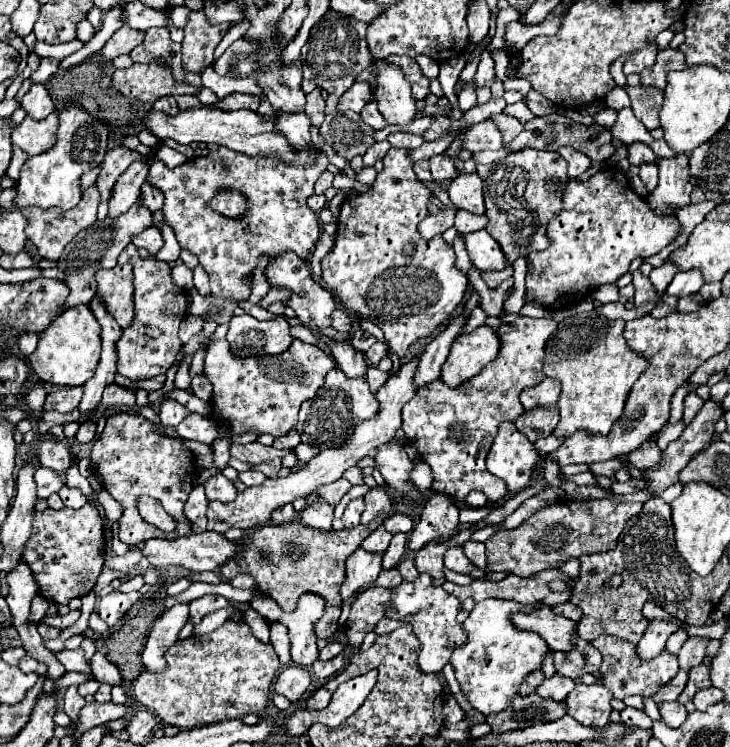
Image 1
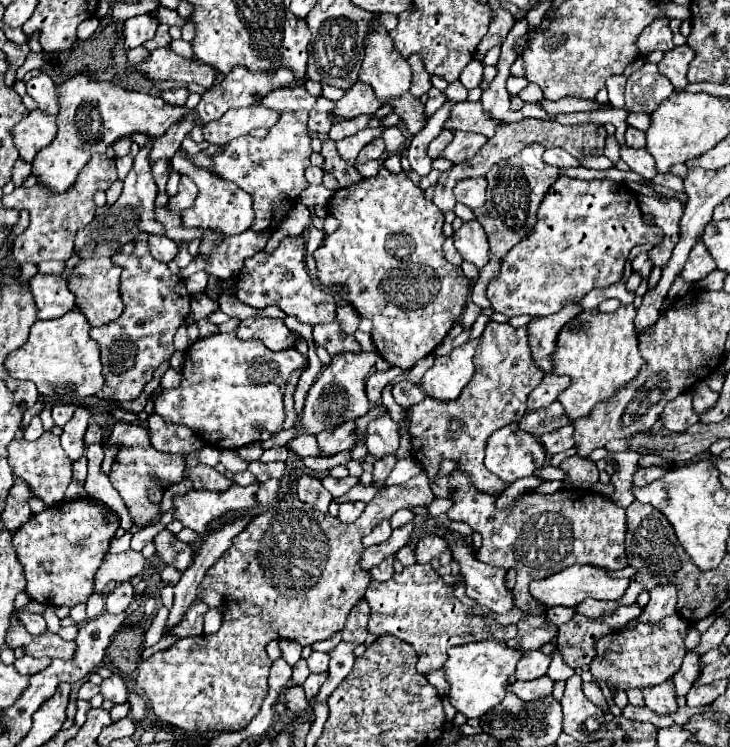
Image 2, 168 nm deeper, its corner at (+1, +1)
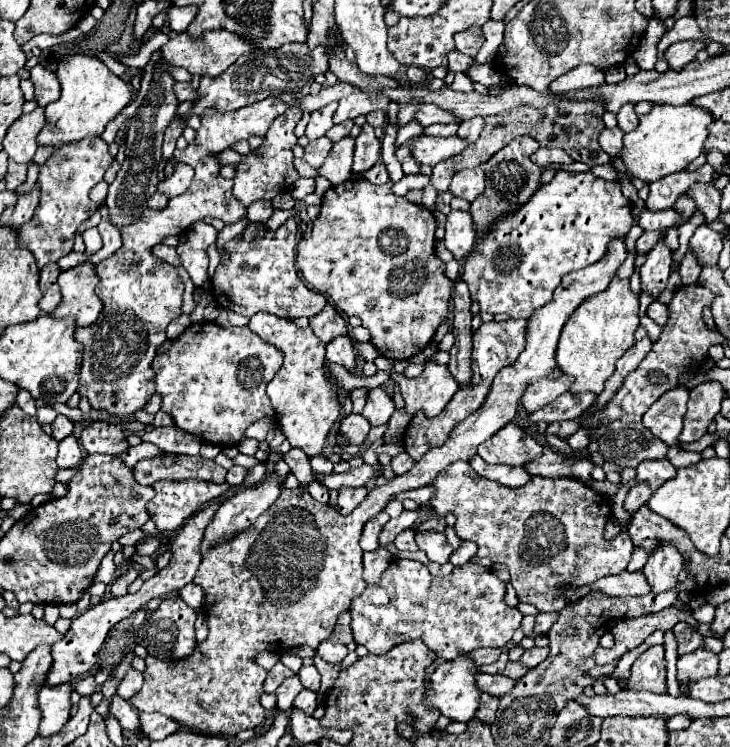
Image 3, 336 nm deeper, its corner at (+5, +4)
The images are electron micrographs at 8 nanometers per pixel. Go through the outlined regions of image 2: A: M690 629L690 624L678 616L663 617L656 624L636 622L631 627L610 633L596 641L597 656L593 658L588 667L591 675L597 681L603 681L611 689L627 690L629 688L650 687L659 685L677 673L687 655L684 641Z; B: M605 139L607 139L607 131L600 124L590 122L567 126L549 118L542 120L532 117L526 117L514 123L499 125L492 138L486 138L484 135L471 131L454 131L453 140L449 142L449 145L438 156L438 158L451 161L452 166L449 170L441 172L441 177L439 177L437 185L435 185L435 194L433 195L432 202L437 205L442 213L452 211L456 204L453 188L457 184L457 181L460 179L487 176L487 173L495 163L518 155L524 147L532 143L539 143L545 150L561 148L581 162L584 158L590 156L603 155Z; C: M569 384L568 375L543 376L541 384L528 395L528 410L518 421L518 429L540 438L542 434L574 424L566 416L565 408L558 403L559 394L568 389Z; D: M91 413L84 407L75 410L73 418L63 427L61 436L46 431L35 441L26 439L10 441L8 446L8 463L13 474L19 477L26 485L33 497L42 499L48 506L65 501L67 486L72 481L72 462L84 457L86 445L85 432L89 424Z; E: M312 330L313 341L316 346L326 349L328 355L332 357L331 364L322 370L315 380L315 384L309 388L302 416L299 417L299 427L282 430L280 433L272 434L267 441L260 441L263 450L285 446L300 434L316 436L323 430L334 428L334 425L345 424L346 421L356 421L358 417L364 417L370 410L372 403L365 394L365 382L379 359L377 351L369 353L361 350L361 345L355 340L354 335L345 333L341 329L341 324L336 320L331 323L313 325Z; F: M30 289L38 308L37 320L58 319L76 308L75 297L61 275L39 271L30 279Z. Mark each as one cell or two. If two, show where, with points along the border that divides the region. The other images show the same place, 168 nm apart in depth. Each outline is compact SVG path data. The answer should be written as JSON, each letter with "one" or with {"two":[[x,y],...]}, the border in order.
{"A":"one","B":{"two":[[488,138],[473,156],[452,164]]},"C":{"two":[[557,400],[542,408],[527,410]]},"D":{"two":[[60,437],[59,442],[62,449],[71,462]]},"E":{"two":[[362,350],[359,352],[346,351],[337,353],[332,358]]},"F":"one"}

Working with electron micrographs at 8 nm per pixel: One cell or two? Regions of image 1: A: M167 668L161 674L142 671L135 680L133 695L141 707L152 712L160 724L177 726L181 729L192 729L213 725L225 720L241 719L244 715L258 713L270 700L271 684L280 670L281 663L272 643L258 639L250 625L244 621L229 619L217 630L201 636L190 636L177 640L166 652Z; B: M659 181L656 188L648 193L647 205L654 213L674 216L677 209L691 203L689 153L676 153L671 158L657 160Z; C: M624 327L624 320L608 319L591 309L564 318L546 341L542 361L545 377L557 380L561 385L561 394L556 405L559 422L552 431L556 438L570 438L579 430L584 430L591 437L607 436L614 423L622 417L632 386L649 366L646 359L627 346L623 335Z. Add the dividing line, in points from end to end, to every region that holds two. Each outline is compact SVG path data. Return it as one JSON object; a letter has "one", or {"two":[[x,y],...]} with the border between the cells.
{"A":"one","B":"one","C":"one"}

